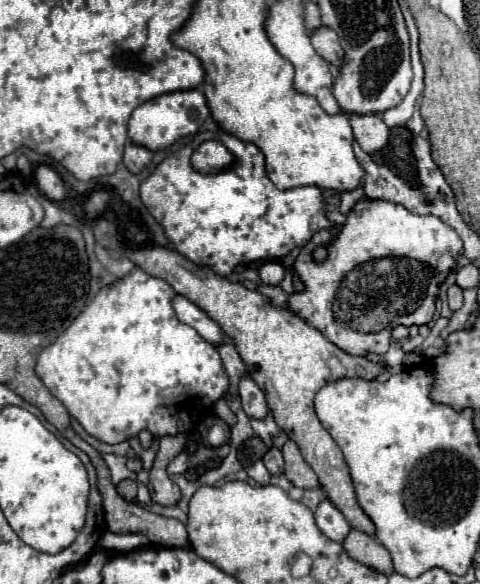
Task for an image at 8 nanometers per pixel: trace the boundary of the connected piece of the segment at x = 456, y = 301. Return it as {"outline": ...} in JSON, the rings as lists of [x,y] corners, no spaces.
{"outline":[[[458,284],[450,286],[448,288],[448,304],[450,304],[450,310],[458,310],[462,306],[462,288]]]}

